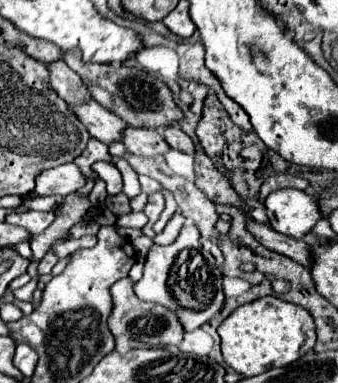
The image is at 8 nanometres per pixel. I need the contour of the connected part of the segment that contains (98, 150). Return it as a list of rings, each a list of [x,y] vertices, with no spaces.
[[[90,138],[88,140],[88,146],[86,146],[86,150],[74,160],[76,162],[76,166],[80,166],[80,170],[84,172],[84,176],[88,178],[88,176],[92,176],[94,178],[94,174],[92,174],[92,170],[90,170],[90,166],[94,164],[94,162],[104,161],[104,162],[112,162],[112,156],[110,156],[110,152],[108,152],[108,146],[106,144],[102,144],[100,140],[96,140],[96,138]]]

